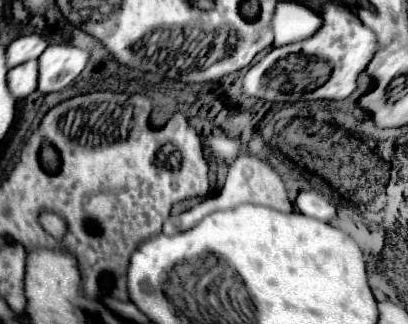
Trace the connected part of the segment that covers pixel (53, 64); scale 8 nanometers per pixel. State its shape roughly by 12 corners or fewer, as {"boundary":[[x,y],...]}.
{"boundary":[[71,44],[39,56],[41,94],[63,90],[87,66],[89,52]]}

